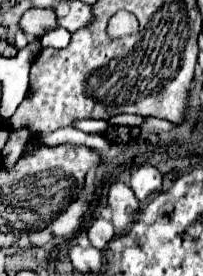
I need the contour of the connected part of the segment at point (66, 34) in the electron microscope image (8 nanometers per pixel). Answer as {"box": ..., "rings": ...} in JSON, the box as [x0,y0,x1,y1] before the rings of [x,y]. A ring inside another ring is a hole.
{"box":[41,28,71,49],"rings":[[[55,28],[41,38],[43,48],[53,47],[55,49],[65,48],[71,40],[71,33],[65,28]]]}

